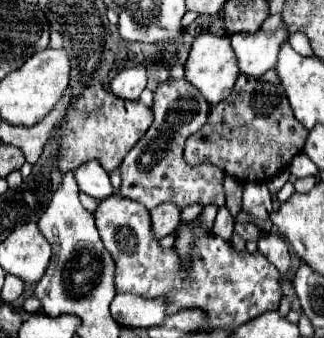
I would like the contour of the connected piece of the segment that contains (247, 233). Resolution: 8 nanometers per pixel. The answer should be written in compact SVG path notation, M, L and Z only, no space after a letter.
M236 223L234 233L240 235L244 241L258 241L262 235L262 231L254 223Z

